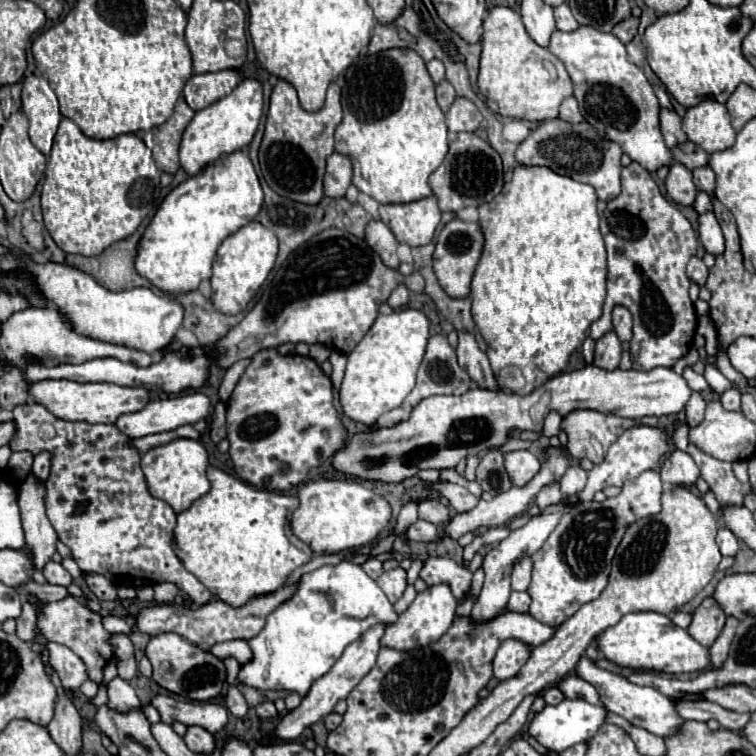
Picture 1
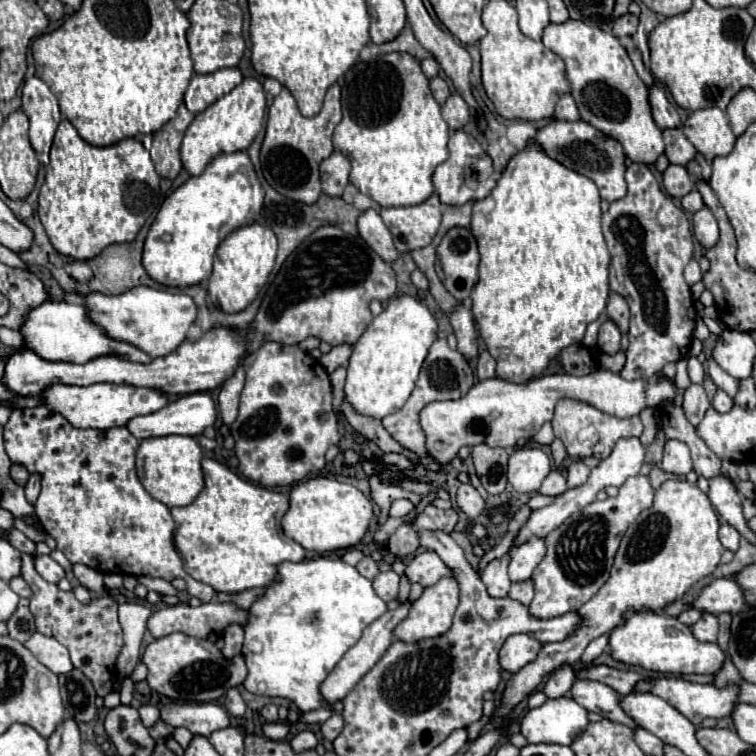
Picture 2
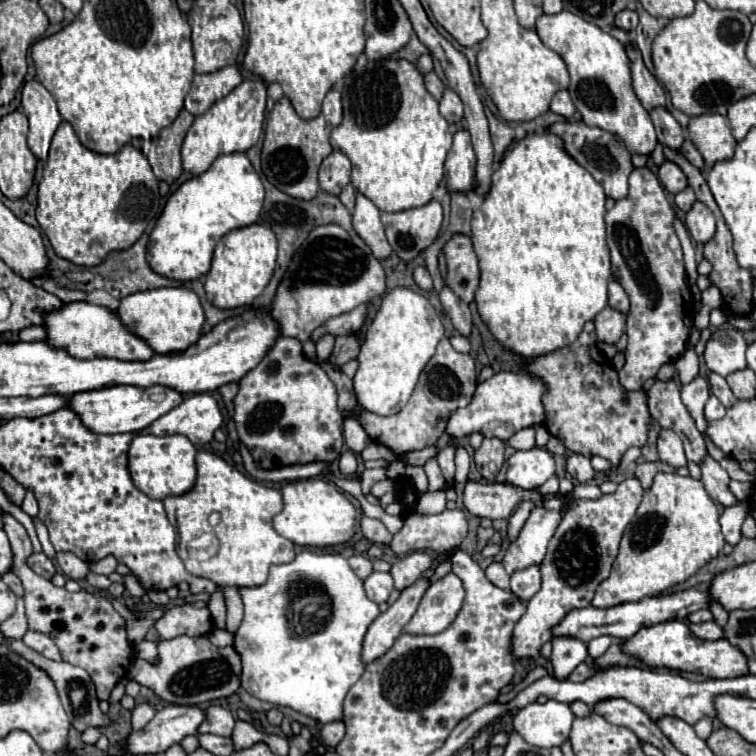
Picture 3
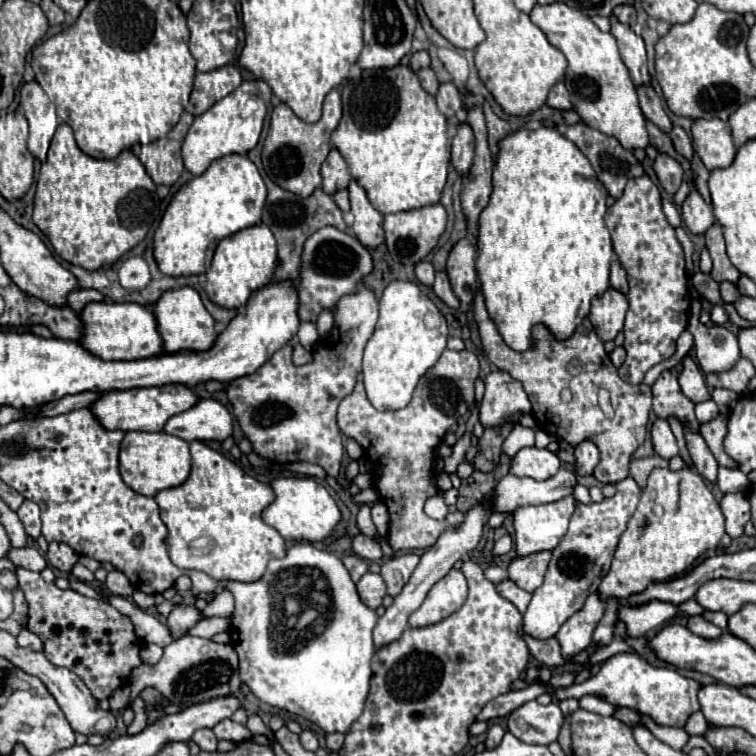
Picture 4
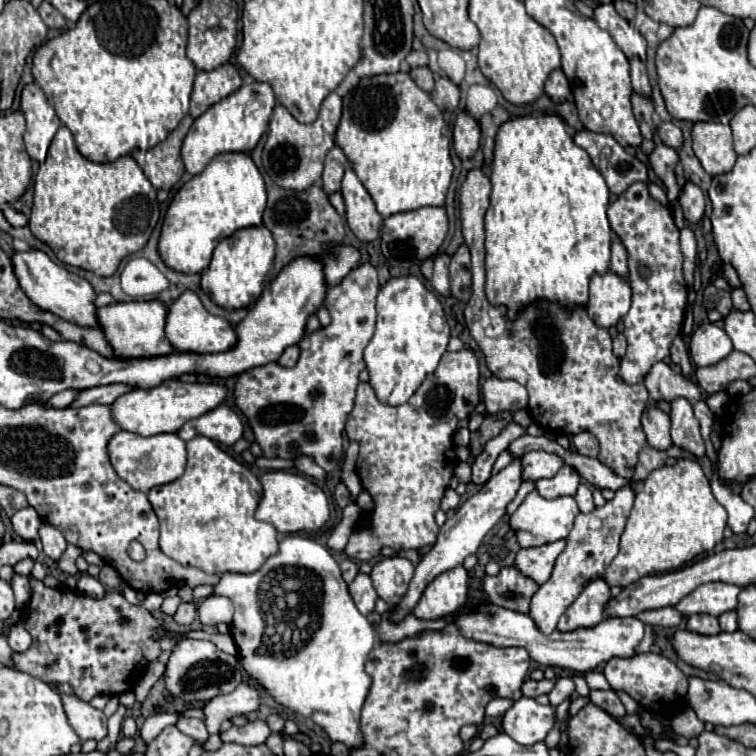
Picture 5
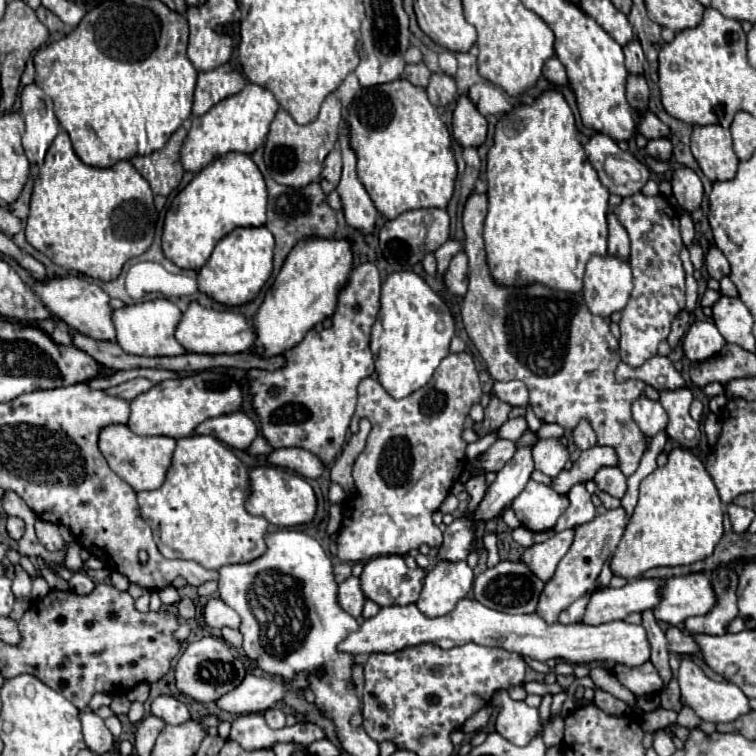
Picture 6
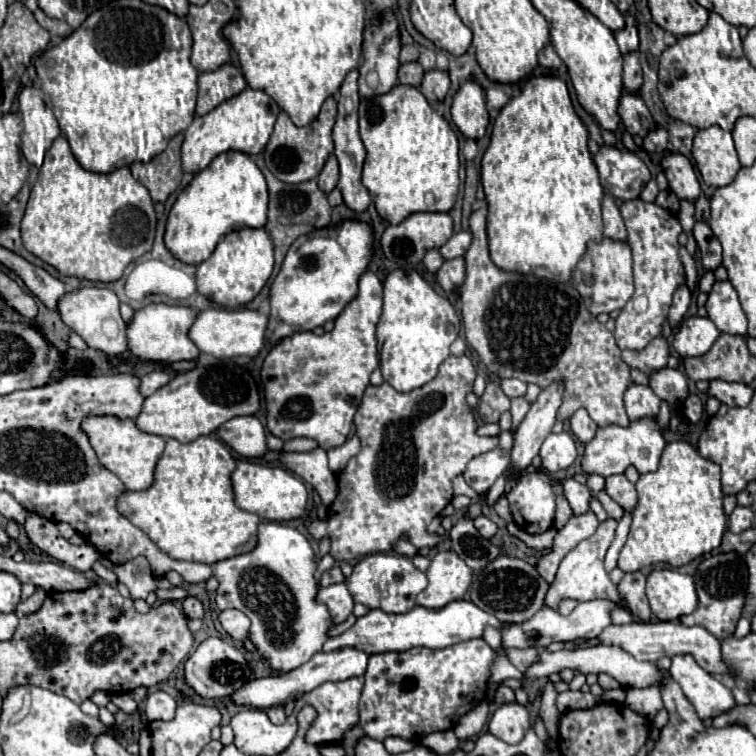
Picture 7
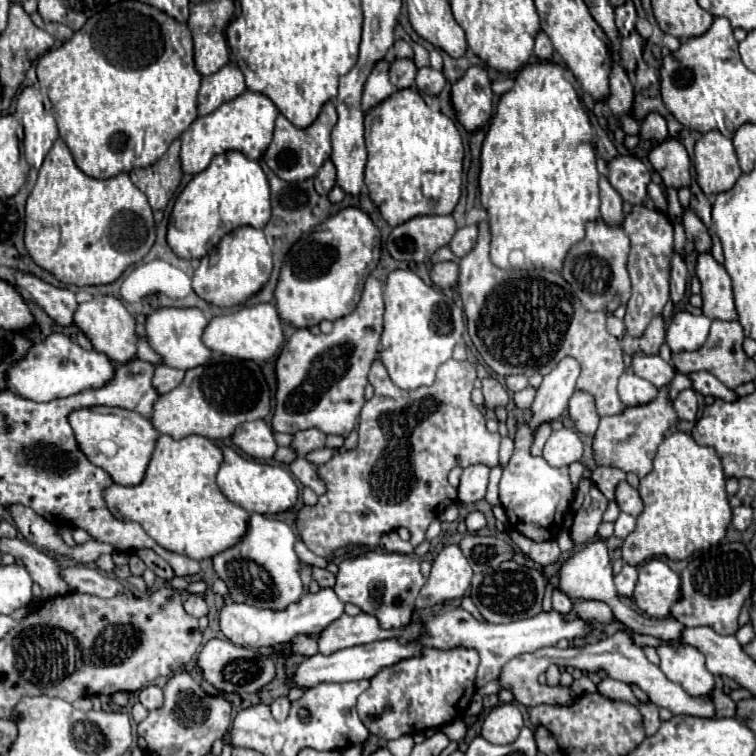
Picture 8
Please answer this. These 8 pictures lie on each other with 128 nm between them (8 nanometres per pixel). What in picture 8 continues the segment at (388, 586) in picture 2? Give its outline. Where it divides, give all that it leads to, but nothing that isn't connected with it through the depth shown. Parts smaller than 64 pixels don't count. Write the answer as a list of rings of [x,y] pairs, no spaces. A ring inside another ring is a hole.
[[[320,588],[316,594],[304,594],[300,602],[288,606],[286,610],[258,610],[246,604],[224,604],[220,612],[220,628],[228,640],[244,648],[260,648],[274,646],[280,642],[288,642],[296,634],[318,634],[330,622],[338,620],[344,614],[344,604],[338,600],[332,588]]]

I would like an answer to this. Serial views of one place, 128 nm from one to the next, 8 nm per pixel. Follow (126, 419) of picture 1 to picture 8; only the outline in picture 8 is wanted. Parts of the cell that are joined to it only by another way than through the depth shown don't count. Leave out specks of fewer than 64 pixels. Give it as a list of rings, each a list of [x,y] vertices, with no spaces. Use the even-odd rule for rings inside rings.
[[[254,420],[254,422],[244,422],[242,426],[236,426],[232,434],[232,442],[248,456],[256,460],[268,460],[276,452],[276,442],[274,442],[274,432],[266,426],[264,420]]]

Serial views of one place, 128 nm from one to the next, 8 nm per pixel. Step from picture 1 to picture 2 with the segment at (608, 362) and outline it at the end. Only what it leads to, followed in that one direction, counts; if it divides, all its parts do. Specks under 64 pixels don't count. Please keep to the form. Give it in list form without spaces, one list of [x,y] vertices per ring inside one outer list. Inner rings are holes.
[[[606,320],[598,332],[598,348],[604,354],[616,354],[620,350],[620,330],[612,320]]]

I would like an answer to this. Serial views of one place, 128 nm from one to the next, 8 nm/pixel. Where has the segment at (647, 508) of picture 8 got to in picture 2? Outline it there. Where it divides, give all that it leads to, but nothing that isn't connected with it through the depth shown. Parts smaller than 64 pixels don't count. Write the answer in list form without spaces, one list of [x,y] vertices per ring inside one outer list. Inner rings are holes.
[[[686,480],[664,482],[656,490],[652,508],[644,510],[626,530],[616,552],[608,582],[592,600],[588,600],[578,610],[580,624],[574,634],[570,634],[570,638],[562,642],[544,644],[538,652],[538,658],[526,664],[508,680],[506,690],[502,692],[500,706],[492,712],[492,716],[506,716],[516,704],[520,704],[540,686],[544,676],[562,668],[562,664],[576,664],[594,638],[608,634],[618,624],[622,624],[622,614],[634,614],[640,610],[662,610],[668,604],[680,600],[698,580],[710,576],[724,552],[718,540],[718,526],[718,514],[708,496],[700,492],[698,486]]]

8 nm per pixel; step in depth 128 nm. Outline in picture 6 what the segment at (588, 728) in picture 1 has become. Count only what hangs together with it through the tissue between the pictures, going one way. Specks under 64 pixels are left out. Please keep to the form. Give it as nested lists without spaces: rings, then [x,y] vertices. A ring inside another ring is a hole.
[[[498,690],[490,701],[492,706],[500,708],[496,720],[496,732],[502,734],[516,746],[526,746],[532,738],[542,732],[542,722],[538,708],[530,708],[526,702],[512,700],[506,690]]]

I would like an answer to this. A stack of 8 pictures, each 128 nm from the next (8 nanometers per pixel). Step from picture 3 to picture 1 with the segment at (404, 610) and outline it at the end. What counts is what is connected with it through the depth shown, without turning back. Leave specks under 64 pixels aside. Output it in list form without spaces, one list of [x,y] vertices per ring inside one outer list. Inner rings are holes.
[[[376,624],[376,626],[372,626],[368,632],[364,632],[362,636],[360,636],[360,640],[356,640],[356,642],[352,642],[346,650],[344,650],[344,654],[340,656],[340,660],[332,666],[332,670],[328,672],[328,674],[324,674],[322,678],[318,678],[314,684],[312,684],[312,688],[308,690],[308,694],[302,698],[302,702],[300,702],[300,706],[298,708],[294,708],[294,710],[290,710],[290,712],[286,712],[284,716],[282,716],[282,720],[278,722],[278,726],[274,728],[274,740],[296,740],[302,732],[304,732],[304,728],[308,728],[308,726],[312,726],[314,722],[318,722],[318,720],[322,720],[326,714],[330,714],[332,710],[334,710],[334,706],[336,706],[336,702],[338,700],[342,700],[342,698],[346,698],[352,690],[354,690],[354,686],[372,670],[372,666],[376,664],[376,656],[378,656],[378,650],[380,650],[380,638],[382,638],[382,634],[384,634],[384,624]]]

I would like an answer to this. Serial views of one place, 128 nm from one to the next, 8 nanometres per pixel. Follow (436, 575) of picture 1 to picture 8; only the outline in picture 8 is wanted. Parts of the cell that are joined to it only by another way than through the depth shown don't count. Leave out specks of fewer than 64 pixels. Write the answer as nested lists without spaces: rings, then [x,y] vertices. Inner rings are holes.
[[[368,550],[358,556],[346,556],[336,574],[334,592],[342,602],[356,604],[362,612],[380,620],[382,628],[400,628],[414,614],[414,600],[426,578],[420,572],[420,560],[410,554],[392,554],[384,550]]]

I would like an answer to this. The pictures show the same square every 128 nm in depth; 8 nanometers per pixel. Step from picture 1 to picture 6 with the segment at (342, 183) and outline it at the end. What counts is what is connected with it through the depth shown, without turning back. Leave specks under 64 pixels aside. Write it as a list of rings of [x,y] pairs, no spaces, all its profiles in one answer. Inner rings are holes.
[[[334,148],[324,160],[324,170],[322,170],[322,180],[320,180],[320,186],[326,194],[330,194],[338,186],[340,174],[342,174],[342,156],[340,156],[340,150]]]

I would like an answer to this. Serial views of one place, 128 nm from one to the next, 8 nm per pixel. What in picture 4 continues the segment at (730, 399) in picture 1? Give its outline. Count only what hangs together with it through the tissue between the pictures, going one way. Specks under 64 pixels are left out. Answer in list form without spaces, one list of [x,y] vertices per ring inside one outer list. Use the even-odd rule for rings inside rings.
[[[706,400],[706,402],[696,404],[696,418],[698,418],[700,424],[704,424],[704,422],[716,418],[716,416],[718,416],[718,406],[716,406],[714,400]]]

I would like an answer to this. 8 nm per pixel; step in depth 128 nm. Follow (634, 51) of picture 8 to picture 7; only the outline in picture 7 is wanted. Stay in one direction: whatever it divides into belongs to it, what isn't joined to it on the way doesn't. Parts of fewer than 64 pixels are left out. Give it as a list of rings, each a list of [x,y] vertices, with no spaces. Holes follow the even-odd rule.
[[[636,52],[624,58],[624,90],[630,94],[638,94],[640,88],[642,88],[642,68]]]

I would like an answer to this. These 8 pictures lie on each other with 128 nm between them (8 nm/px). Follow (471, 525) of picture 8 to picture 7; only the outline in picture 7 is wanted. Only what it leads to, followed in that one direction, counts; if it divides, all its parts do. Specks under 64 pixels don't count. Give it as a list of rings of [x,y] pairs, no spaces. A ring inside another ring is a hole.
[[[478,516],[474,518],[474,526],[478,528],[478,532],[484,536],[484,538],[492,538],[496,534],[496,524],[492,520],[488,520],[486,516]]]

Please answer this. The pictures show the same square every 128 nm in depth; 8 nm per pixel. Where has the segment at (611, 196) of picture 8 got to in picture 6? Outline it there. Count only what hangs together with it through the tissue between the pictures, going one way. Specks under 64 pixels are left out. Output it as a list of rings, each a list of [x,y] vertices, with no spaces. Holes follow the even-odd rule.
[[[610,212],[608,214],[608,254],[626,260],[630,256],[630,240],[622,224],[616,220],[616,216]]]

